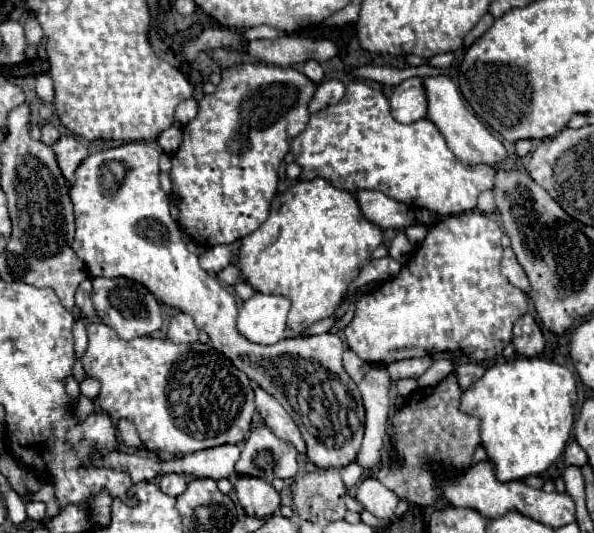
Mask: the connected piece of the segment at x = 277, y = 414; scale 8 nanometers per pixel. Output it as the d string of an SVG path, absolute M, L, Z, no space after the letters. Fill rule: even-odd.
M255 387L255 405L263 421L273 429L273 433L277 433L277 437L293 443L299 453L305 453L305 441L295 421L289 417L289 413L283 409L283 405L273 395L269 395L261 387Z

